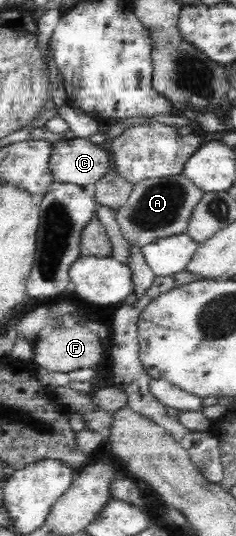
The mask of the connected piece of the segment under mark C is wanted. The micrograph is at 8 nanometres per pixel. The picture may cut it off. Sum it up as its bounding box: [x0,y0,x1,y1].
[49,138,113,189]

